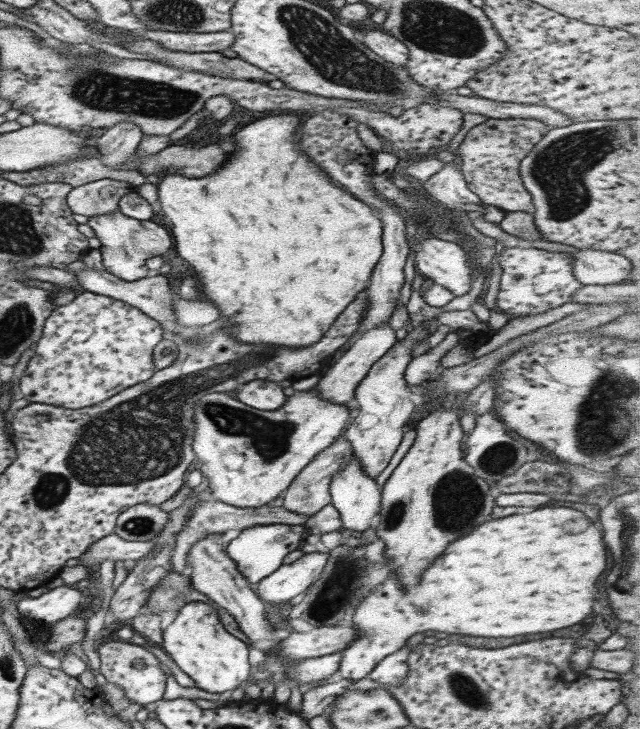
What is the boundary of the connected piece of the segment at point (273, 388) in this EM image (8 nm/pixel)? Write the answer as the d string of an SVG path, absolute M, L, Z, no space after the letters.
M253 379L241 385L235 398L251 408L272 411L285 402L286 397L281 390L275 382Z

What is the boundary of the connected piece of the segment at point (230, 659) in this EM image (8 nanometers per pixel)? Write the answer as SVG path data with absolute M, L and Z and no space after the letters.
M201 601L185 603L161 636L162 651L195 683L195 688L226 696L251 681L248 646L223 628L211 605Z

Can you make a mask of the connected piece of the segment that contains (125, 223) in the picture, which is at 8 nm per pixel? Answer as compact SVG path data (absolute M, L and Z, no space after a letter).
M118 210L104 215L87 217L86 224L91 227L91 230L95 233L94 237L99 240L100 246L98 249L102 258L103 270L124 281L132 281L149 276L150 272L145 266L145 261L152 256L161 256L161 254L165 254L171 248L171 236L159 224L149 220L143 221L129 218Z

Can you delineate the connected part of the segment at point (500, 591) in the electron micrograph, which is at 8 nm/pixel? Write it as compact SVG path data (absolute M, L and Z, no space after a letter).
M539 508L535 512L529 514L517 514L517 516L507 516L507 518L499 518L499 520L489 520L481 526L477 526L475 530L471 530L467 536L457 538L455 542L451 542L451 546L447 544L447 550L439 556L433 558L431 566L427 566L427 572L421 574L419 580L419 594L407 594L401 590L401 584L395 580L395 572L389 571L385 578L381 580L375 590L370 592L365 598L360 598L352 607L352 626L358 632L355 642L347 645L345 650L341 651L341 659L337 677L343 680L360 681L367 677L371 670L385 656L400 650L408 639L417 632L425 632L425 630L437 630L437 632L445 632L445 634L465 634L465 636L483 636L483 638L511 638L511 636L523 636L523 634L539 634L539 632L551 632L551 630L559 630L565 626L573 626L577 622L581 622L589 612L591 612L591 604L597 598L597 590L595 590L595 582L599 578L599 574L605 570L605 550L601 544L601 532L595 530L591 526L591 522L577 510L571 508Z

